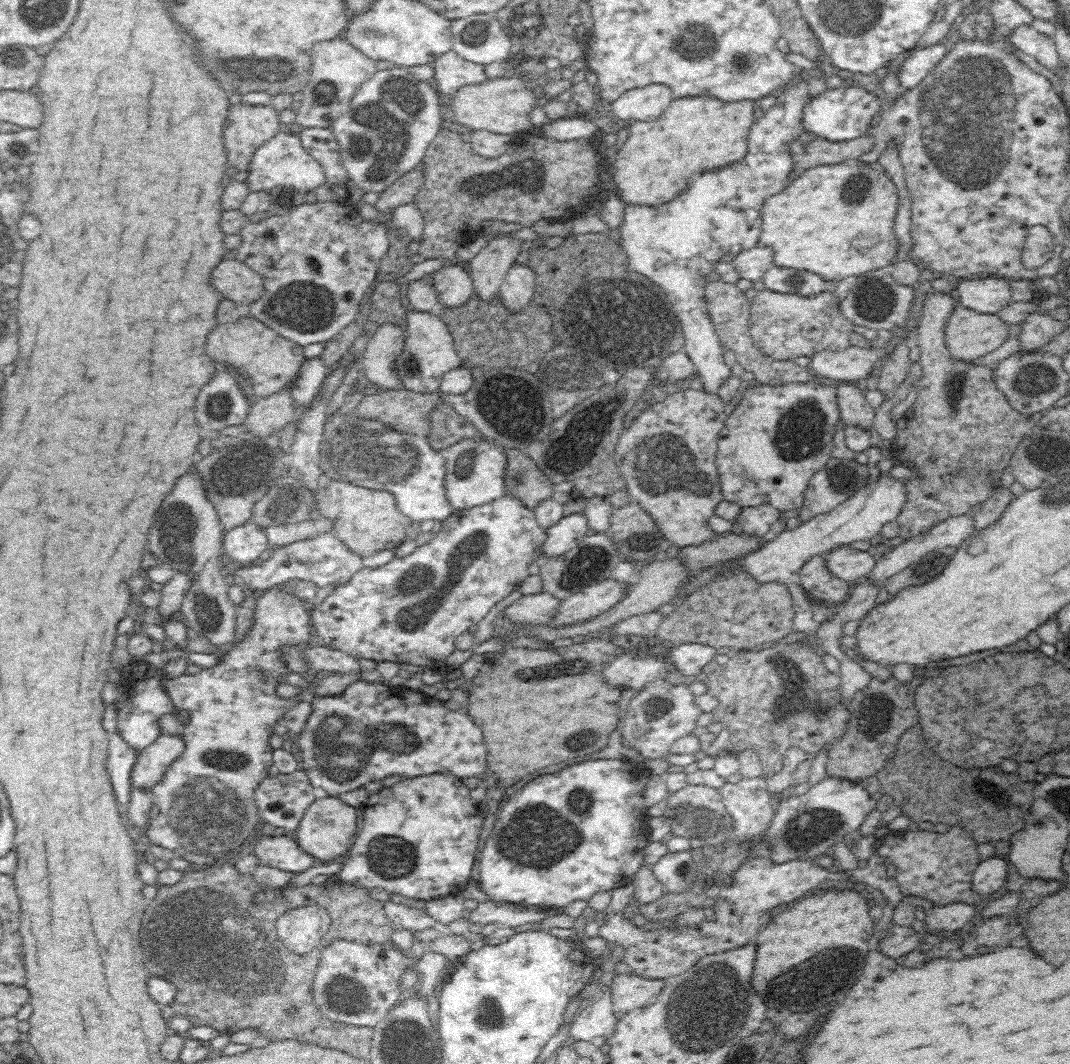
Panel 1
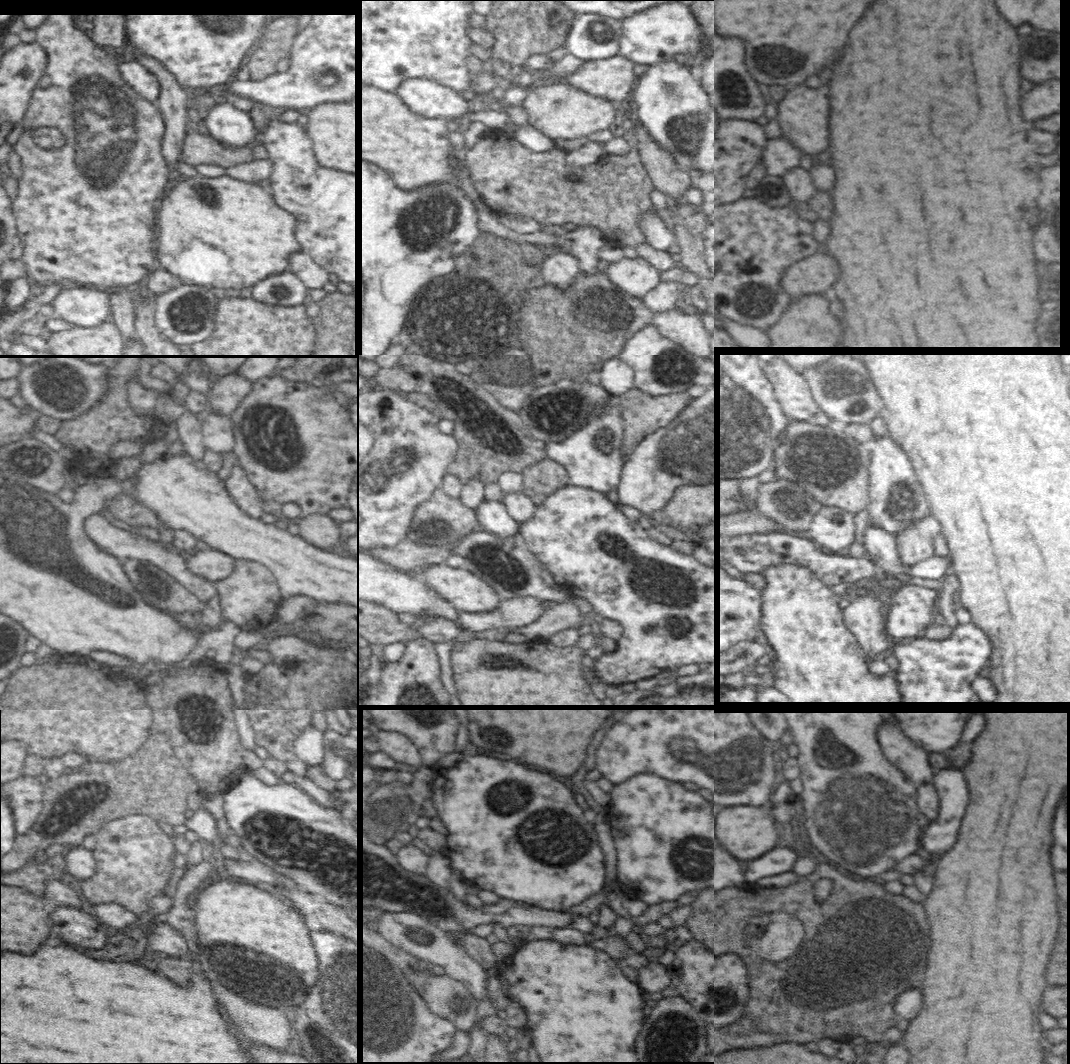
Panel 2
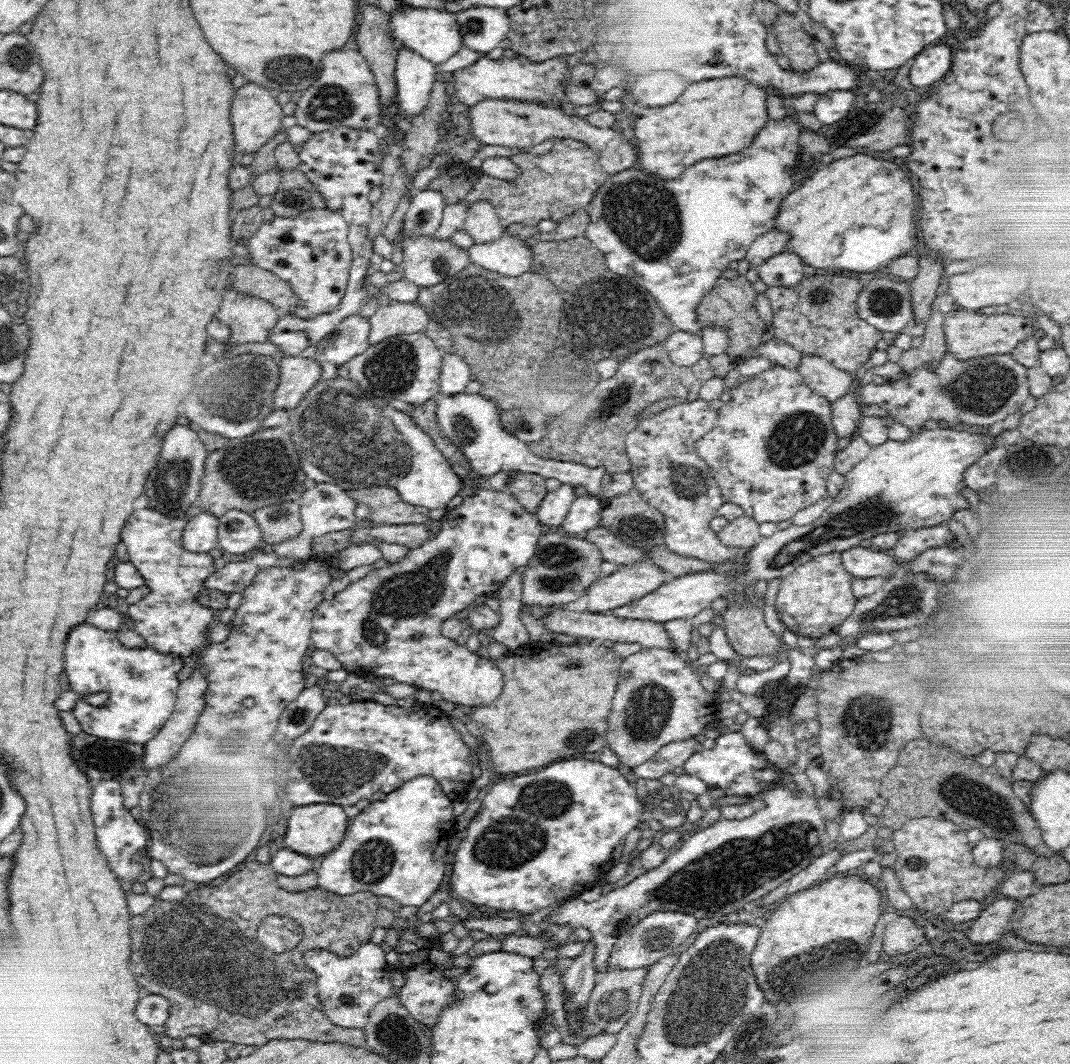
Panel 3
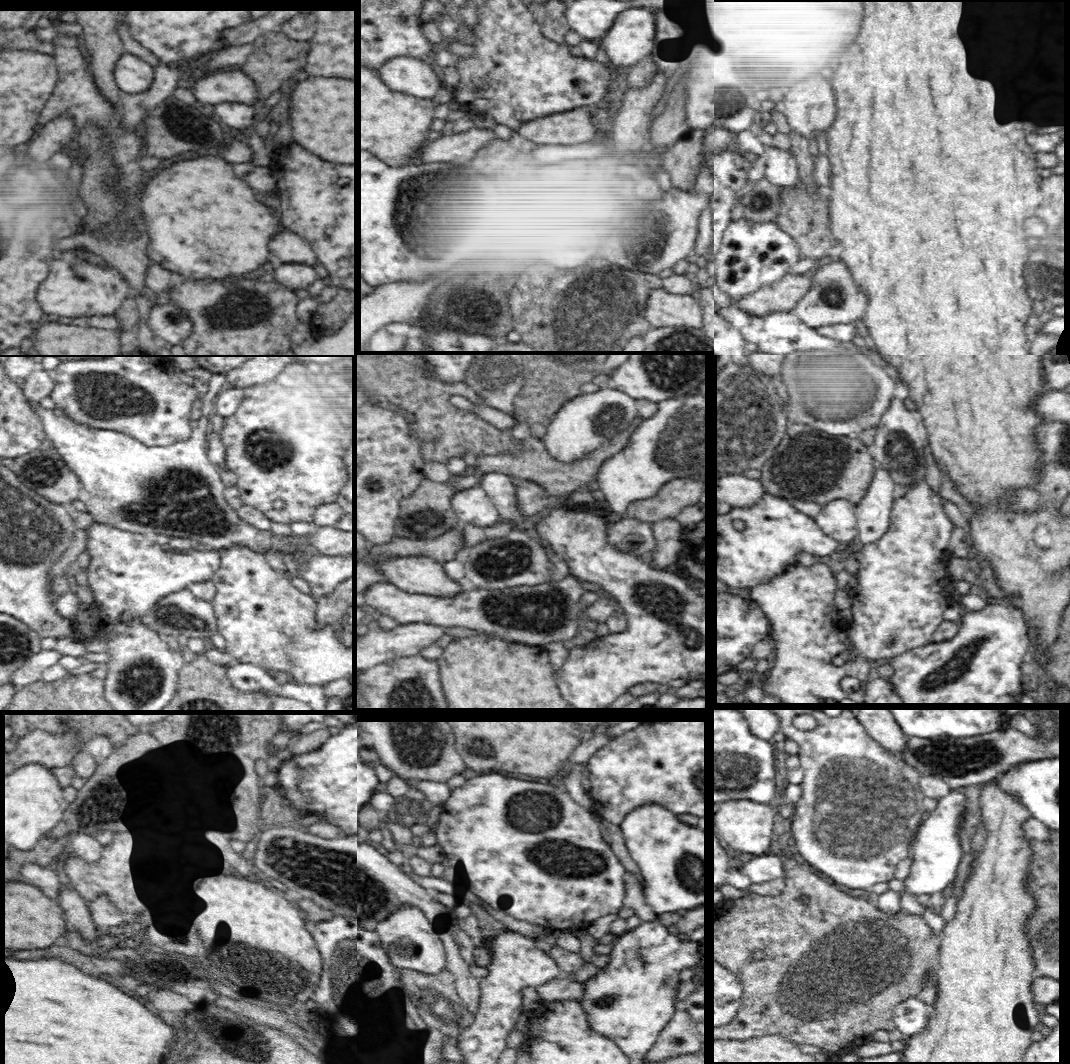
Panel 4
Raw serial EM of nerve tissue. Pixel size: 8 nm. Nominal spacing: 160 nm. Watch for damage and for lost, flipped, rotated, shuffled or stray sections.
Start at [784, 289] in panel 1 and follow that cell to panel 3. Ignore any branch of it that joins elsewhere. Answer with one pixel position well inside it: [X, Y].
[785, 271]

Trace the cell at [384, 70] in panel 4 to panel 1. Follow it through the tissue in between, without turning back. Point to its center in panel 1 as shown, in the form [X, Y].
[647, 103]

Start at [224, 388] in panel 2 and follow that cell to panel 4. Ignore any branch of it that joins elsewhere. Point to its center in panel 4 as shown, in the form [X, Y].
[263, 368]

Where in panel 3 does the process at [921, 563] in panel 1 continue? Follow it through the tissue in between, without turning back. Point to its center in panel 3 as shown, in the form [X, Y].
[909, 600]

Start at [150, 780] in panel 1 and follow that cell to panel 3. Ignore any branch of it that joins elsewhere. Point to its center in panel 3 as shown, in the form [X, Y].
[189, 703]

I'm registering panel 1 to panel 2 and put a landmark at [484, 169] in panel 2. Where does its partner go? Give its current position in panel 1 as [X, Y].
[590, 169]

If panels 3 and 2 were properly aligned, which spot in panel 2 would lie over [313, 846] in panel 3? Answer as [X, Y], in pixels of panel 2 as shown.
[753, 849]

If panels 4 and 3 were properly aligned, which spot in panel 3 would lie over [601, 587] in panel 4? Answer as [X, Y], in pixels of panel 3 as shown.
[459, 589]

